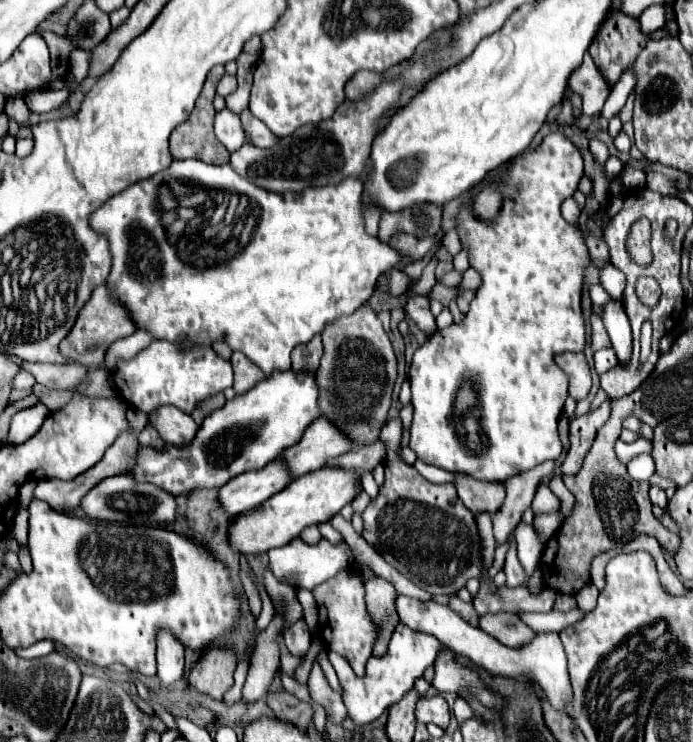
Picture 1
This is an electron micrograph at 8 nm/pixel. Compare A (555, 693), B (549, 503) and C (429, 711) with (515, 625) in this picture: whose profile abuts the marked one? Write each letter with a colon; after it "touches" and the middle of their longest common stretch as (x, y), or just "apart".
A: touches (505, 644)
B: apart
C: apart

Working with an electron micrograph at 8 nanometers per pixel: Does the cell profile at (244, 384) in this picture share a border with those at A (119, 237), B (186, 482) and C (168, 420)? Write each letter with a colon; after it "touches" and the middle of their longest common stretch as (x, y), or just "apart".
A: touches (251, 361)
B: touches (252, 387)
C: apart

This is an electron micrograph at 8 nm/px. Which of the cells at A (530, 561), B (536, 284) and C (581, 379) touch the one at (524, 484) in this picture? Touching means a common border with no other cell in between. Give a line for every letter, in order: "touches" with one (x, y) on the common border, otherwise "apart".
A: touches (515, 526)
B: touches (529, 469)
C: apart

